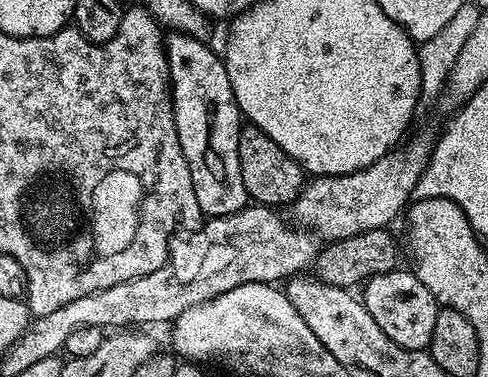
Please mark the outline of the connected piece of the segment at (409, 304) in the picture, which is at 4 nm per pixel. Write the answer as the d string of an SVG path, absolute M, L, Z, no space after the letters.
M396 267L387 273L367 278L361 289L361 300L369 315L373 315L377 327L381 327L381 331L385 331L393 343L406 349L426 350L430 346L441 306L429 287L425 287L425 283L421 283L414 272L407 270L406 273L403 267Z

